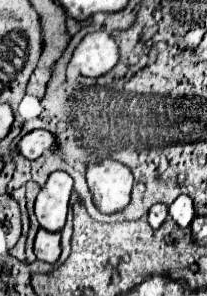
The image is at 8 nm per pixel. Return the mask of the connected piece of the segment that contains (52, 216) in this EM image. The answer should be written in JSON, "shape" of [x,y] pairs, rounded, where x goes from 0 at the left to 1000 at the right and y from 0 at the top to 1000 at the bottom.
{"shape":[[[261,578],[174,666],[174,733],[203,774],[300,780],[348,652],[348,598],[309,578]]]}

